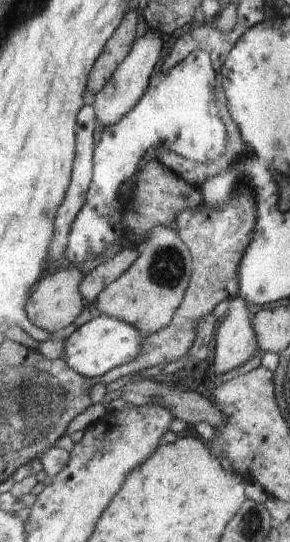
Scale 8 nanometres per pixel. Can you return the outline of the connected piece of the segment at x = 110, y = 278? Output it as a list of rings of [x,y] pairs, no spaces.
[[[121,249],[108,262],[102,262],[81,284],[81,295],[86,304],[94,303],[110,282],[114,282],[125,273],[139,257],[137,249]]]

